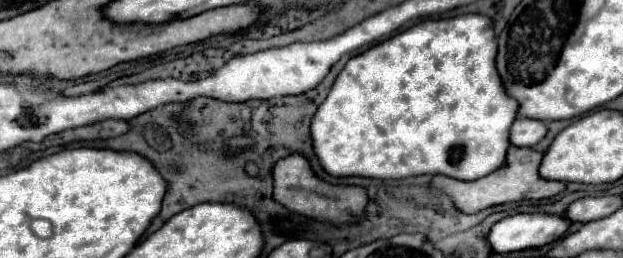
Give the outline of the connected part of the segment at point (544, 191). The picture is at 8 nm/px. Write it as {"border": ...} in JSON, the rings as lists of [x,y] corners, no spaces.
{"border":[[[511,146],[507,150],[505,164],[501,168],[497,168],[495,172],[491,172],[489,176],[483,176],[483,178],[473,180],[473,182],[461,182],[461,180],[453,180],[453,178],[445,178],[445,176],[433,176],[431,188],[443,190],[455,202],[457,210],[461,210],[463,214],[475,214],[479,210],[485,210],[485,208],[497,206],[497,204],[517,202],[517,200],[551,198],[551,196],[565,190],[565,182],[543,180],[537,172],[539,164],[541,164],[541,158],[543,158],[543,154],[533,150],[533,148],[515,148],[515,146]]]}

